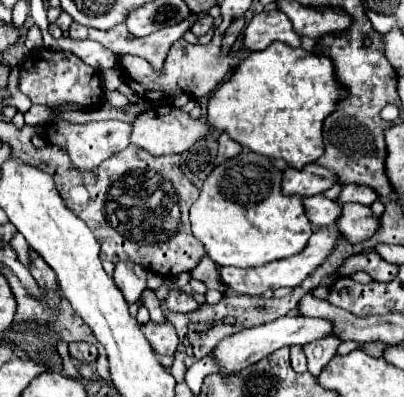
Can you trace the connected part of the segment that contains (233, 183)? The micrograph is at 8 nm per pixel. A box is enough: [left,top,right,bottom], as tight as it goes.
[190,152,338,268]

